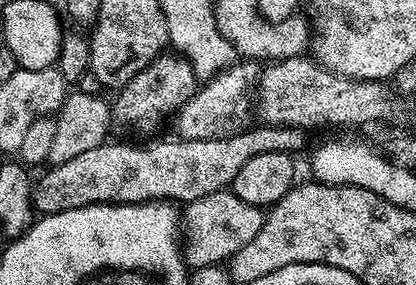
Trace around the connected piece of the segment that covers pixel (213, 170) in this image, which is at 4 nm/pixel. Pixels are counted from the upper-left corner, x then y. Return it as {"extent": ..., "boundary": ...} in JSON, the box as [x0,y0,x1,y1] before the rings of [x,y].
{"extent":[32,124,305,215],"boundary":[[[257,124],[250,130],[240,130],[230,136],[220,136],[214,139],[186,139],[173,138],[162,140],[148,146],[104,141],[103,144],[94,146],[69,161],[51,165],[33,185],[32,204],[33,209],[41,215],[60,213],[62,210],[78,209],[84,205],[120,203],[120,204],[143,204],[150,200],[168,200],[180,204],[205,197],[227,189],[238,176],[246,162],[256,154],[266,152],[286,152],[297,154],[304,148],[305,129],[286,128],[282,124]]]}

